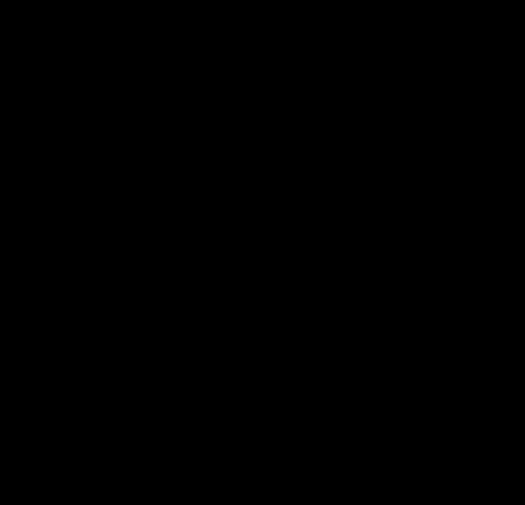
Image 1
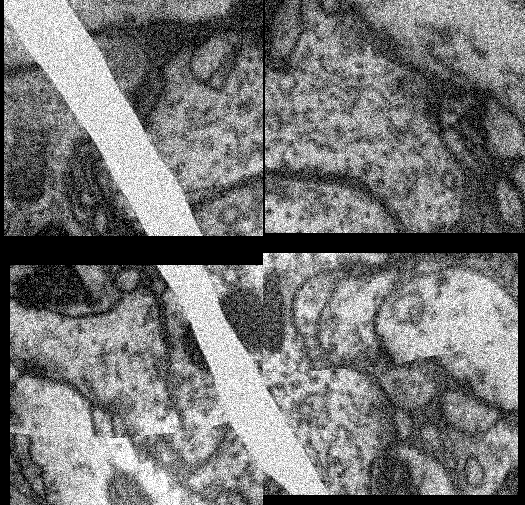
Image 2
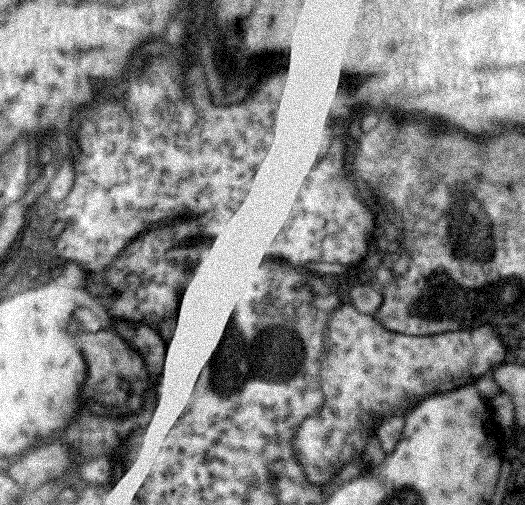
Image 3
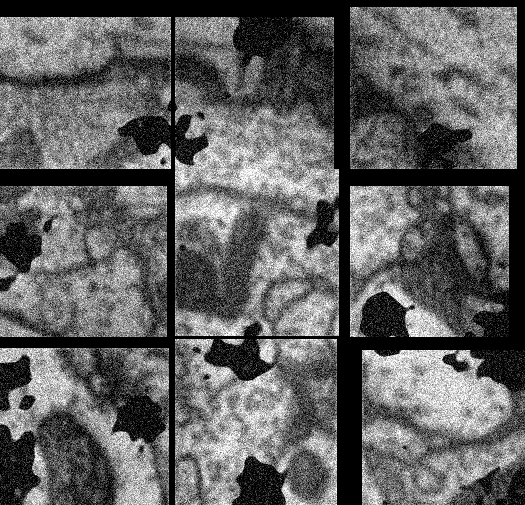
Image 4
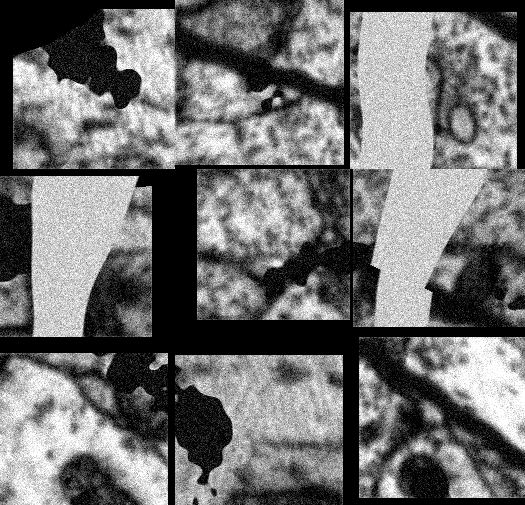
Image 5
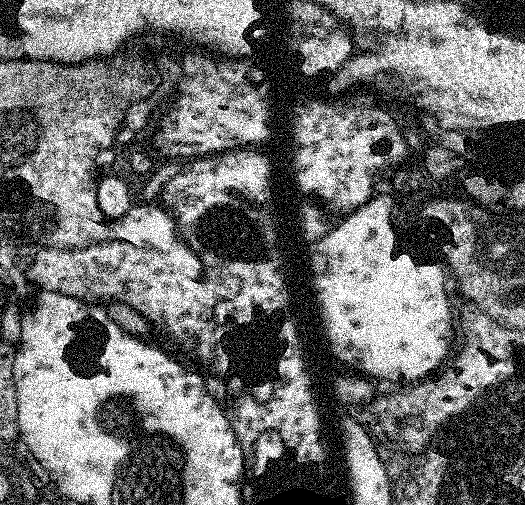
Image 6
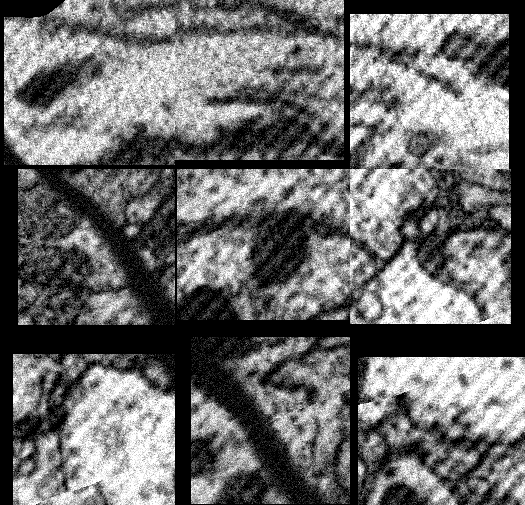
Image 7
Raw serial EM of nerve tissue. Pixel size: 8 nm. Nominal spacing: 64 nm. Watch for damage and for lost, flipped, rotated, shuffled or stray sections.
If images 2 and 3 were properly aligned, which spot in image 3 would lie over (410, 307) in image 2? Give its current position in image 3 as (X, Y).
(80, 322)

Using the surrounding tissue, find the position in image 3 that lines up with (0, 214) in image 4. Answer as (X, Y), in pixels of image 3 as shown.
(477, 283)

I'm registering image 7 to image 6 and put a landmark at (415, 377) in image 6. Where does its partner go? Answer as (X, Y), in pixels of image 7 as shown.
(524, 436)

